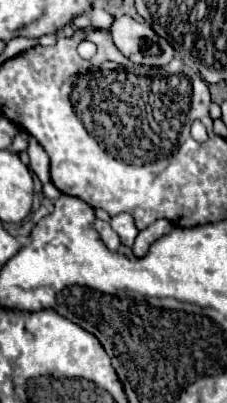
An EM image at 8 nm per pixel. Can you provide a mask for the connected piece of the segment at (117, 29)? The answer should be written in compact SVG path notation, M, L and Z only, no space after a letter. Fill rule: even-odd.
M131 16L115 18L109 28L115 46L135 64L167 66L177 52L149 24L137 22Z

